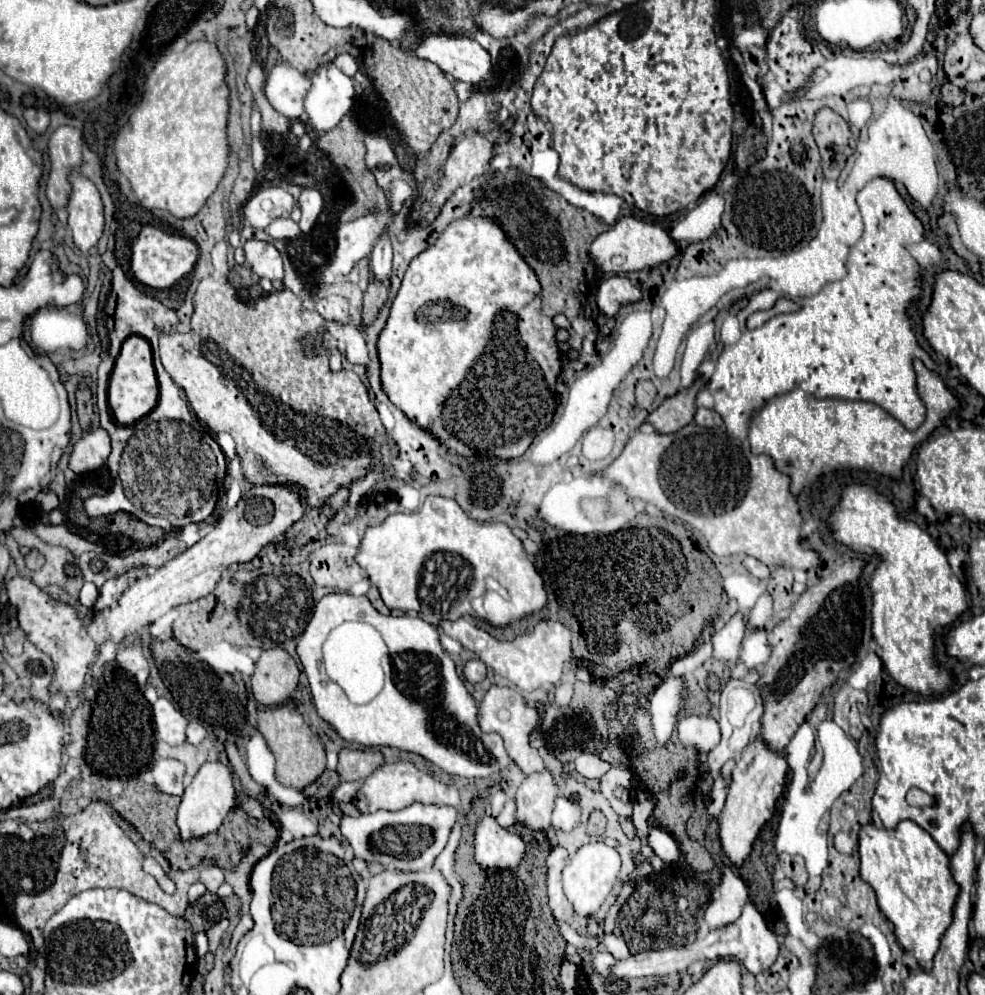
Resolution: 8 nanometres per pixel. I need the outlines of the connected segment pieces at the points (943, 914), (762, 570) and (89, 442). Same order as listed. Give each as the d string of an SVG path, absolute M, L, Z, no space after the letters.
M902 821L894 831L878 829L874 825L862 827L858 851L860 851L860 875L876 891L880 911L894 923L894 933L896 933L898 943L906 951L912 951L912 955L916 957L918 965L924 971L930 971L932 963L934 963L934 955L940 947L940 939L952 923L952 911L954 911L954 905L956 905L956 899L960 893L960 887L950 873L948 855L914 821Z
M746 557L744 559L744 567L754 575L754 577L758 577L758 579L768 579L768 575L770 575L770 569L764 565L764 563L760 563L760 561L756 561L754 557Z
M92 427L84 437L74 445L70 455L70 469L76 475L94 473L108 465L110 455L110 439L100 431L100 427Z

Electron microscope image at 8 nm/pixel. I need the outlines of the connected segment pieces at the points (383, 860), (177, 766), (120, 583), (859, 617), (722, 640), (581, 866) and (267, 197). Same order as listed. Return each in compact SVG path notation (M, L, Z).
M412 803L404 811L376 811L360 817L342 817L340 831L354 849L354 855L384 867L402 871L420 871L434 865L436 857L448 843L450 829L458 819L458 809L448 805L422 805Z
M160 759L152 765L152 775L160 791L168 795L184 795L186 765L176 759Z
M134 569L134 571L122 575L122 577L118 577L118 579L106 581L106 583L100 587L100 597L98 597L98 601L96 601L96 609L110 607L110 605L116 601L116 597L128 587L128 583L134 581L134 579L138 579L138 577L142 577L144 573L146 573L146 569Z
M850 559L842 567L834 569L828 577L820 579L820 583L814 587L808 587L800 595L790 617L778 623L768 635L772 657L764 667L762 679L758 681L766 705L760 733L762 739L776 751L786 749L796 729L816 707L824 687L832 687L838 679L838 673L854 665L862 643L866 617L860 591L864 565L864 559Z
M736 613L726 623L726 627L722 627L718 633L712 635L712 645L714 645L714 655L712 657L716 661L738 661L744 631L746 631L744 615Z
M588 843L576 851L576 855L562 871L562 883L564 883L564 895L574 905L578 915L582 917L594 915L600 909L618 877L618 871L620 871L620 855L614 847L606 843Z
M268 187L254 193L244 205L244 221L256 229L266 229L274 219L290 217L296 199L282 187Z

